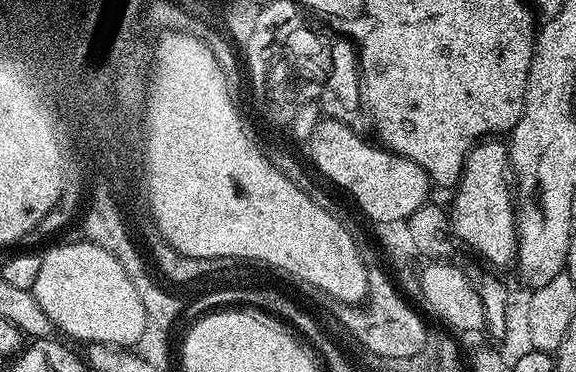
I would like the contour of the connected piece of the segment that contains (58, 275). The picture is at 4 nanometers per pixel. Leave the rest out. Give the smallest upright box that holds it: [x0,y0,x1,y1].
[33,241,145,348]

